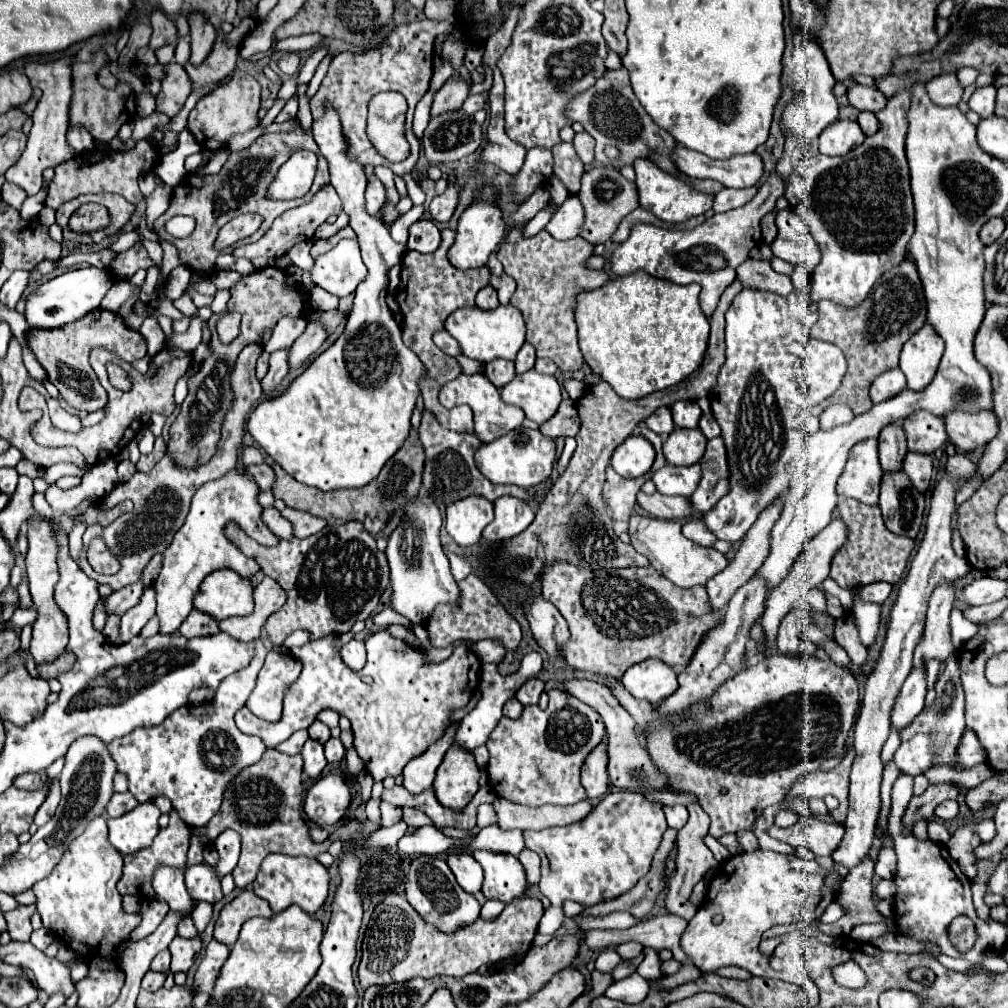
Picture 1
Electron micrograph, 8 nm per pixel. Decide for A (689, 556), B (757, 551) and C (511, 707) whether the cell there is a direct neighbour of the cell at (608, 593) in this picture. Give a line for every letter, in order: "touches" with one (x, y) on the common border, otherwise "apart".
A: touches (671, 581)
B: touches (708, 601)
C: apart

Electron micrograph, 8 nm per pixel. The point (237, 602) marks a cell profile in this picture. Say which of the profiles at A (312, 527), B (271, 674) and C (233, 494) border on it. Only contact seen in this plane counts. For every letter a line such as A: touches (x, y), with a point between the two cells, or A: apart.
A: apart
B: apart
C: touches (211, 572)

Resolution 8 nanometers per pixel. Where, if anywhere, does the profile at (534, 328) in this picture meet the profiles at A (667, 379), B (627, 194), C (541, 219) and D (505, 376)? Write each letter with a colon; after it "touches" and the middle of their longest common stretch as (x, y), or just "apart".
A: touches (574, 319)
B: touches (587, 240)
C: touches (531, 235)
D: apart

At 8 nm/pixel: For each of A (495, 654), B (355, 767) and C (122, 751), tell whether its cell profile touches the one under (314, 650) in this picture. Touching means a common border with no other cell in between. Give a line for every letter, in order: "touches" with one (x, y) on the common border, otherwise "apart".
A: touches (476, 654)
B: touches (359, 757)
C: touches (246, 733)

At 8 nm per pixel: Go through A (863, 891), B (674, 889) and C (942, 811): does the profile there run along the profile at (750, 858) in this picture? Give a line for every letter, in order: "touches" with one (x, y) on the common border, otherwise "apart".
A: touches (837, 888)
B: touches (694, 915)
C: apart

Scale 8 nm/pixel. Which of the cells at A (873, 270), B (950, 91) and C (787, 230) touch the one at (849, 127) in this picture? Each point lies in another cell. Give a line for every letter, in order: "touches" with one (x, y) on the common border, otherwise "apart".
A: touches (845, 154)
B: apart
C: apart

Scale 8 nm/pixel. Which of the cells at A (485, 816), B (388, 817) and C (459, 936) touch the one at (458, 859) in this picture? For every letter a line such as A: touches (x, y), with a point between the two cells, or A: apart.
A: apart
B: apart
C: apart

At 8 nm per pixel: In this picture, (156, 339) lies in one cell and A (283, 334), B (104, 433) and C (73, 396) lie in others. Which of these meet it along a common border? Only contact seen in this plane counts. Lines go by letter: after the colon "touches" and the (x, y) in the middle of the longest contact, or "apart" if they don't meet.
A: apart
B: touches (158, 351)
C: touches (144, 340)

